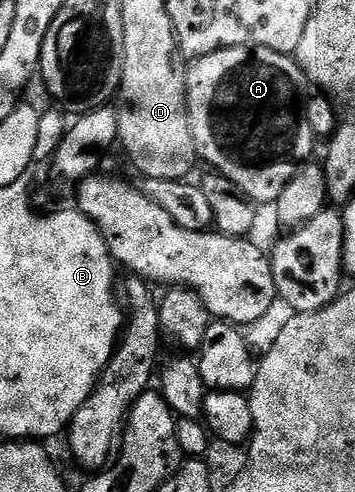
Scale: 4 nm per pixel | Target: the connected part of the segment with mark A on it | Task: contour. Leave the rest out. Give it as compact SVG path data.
M246 45L222 49L220 53L198 58L192 65L195 66L186 70L187 114L196 154L202 160L204 157L214 172L232 181L244 197L260 206L270 206L279 200L287 184L296 175L295 152L299 145L312 144L313 141L310 132L307 132L309 119L305 97L299 94L299 88L305 85L299 62L286 53Z

